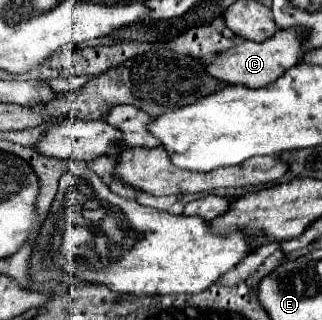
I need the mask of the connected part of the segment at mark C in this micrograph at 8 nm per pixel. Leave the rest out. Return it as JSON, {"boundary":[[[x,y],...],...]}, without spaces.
{"boundary":[[[302,28],[276,30],[274,36],[264,40],[264,42],[242,40],[242,44],[236,44],[230,50],[218,52],[206,64],[206,74],[224,82],[224,84],[240,84],[240,86],[246,86],[246,88],[262,88],[262,86],[274,82],[278,76],[282,76],[284,70],[288,70],[288,68],[292,68],[300,62],[300,56],[304,54],[302,40],[304,40]]]}

